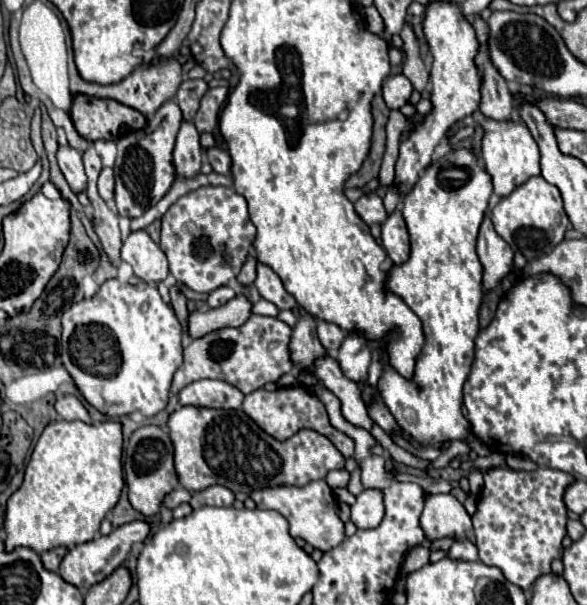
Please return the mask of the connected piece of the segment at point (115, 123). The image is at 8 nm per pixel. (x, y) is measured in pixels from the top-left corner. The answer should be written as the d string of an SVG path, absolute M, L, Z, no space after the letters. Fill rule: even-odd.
M75 95L69 115L79 135L87 141L117 141L129 131L143 129L147 123L139 111L115 99L99 99L89 95Z

